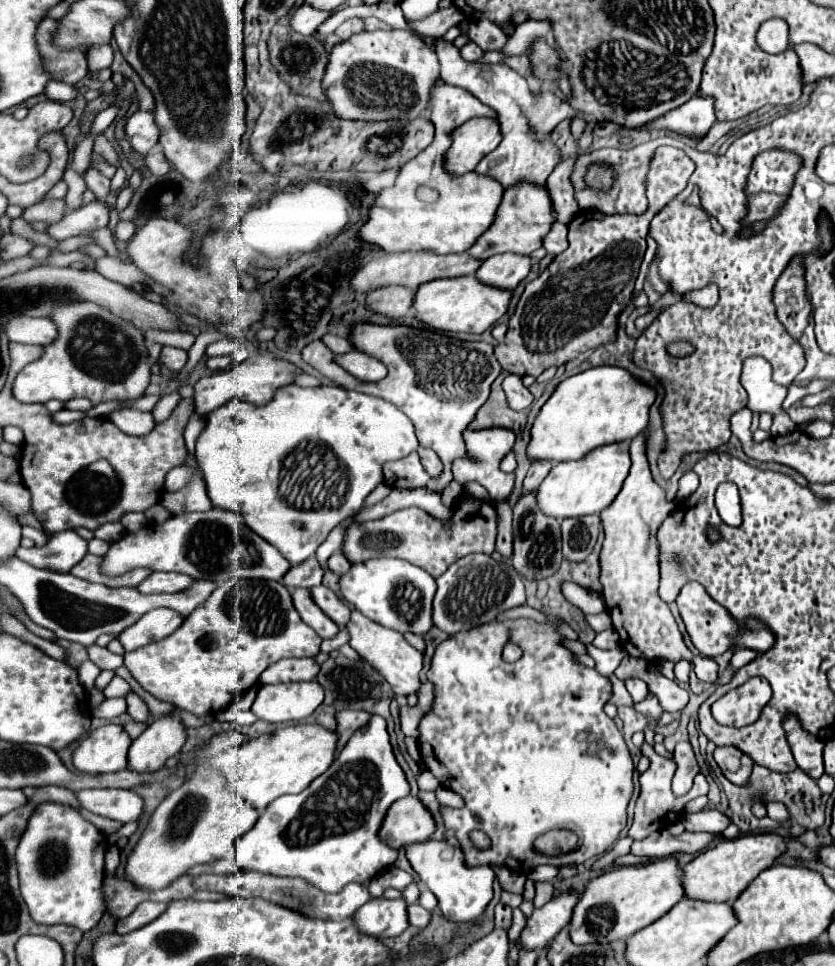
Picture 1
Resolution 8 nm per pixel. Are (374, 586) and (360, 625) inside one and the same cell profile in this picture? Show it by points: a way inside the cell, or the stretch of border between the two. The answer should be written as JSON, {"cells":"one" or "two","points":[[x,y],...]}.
{"cells":"two","points":[[352,608],[360,611],[369,619],[404,634]]}

